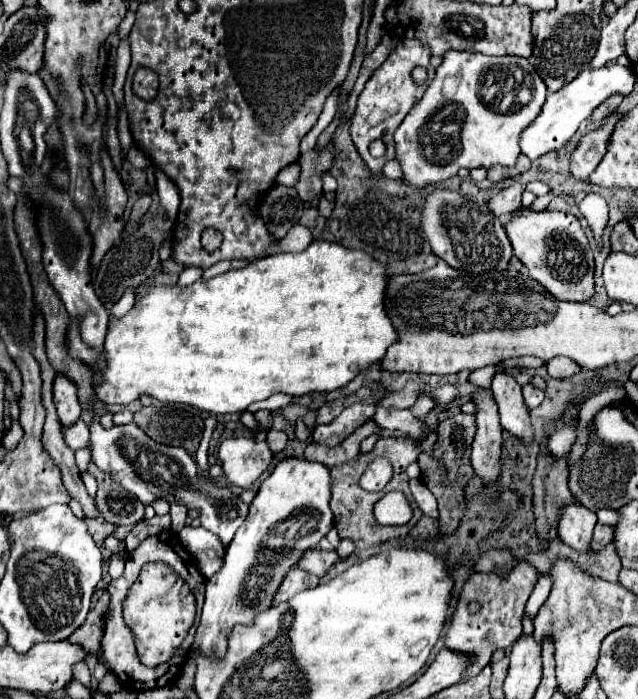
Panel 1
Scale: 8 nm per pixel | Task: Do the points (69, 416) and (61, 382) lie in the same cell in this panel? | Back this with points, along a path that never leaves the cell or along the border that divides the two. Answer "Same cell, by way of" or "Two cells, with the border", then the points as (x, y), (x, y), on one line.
Same cell, by way of (73, 411)

